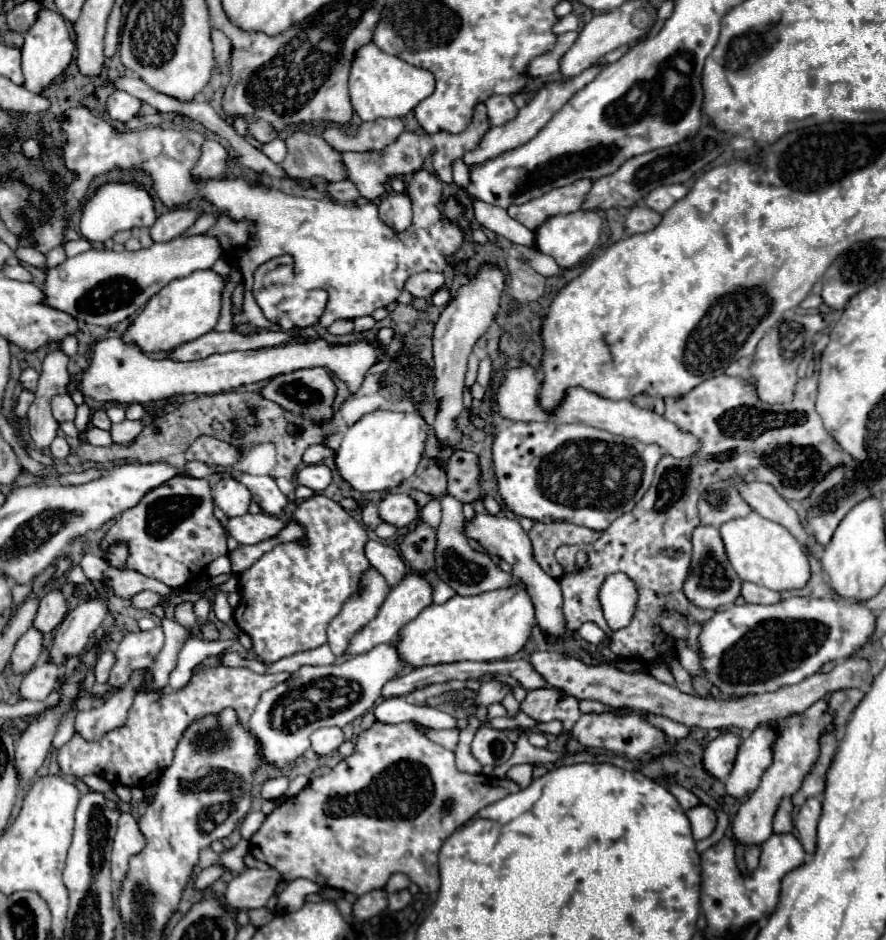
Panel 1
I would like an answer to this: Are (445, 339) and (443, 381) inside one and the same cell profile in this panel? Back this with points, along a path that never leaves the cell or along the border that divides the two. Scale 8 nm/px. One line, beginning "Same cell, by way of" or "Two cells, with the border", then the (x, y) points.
Same cell, by way of (448, 376)

